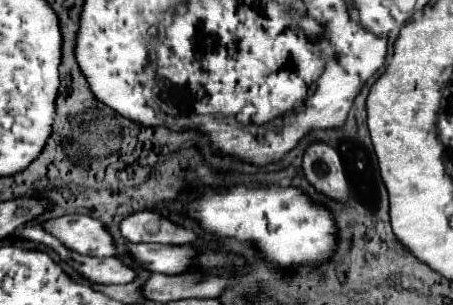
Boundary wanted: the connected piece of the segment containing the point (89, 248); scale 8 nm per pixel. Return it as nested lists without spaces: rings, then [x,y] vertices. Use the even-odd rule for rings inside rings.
[[[67,214],[43,224],[65,246],[87,256],[117,256],[117,246],[107,226],[91,216]]]

